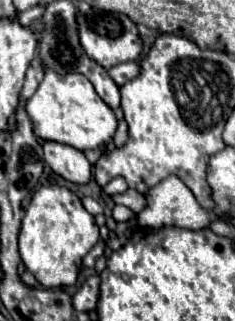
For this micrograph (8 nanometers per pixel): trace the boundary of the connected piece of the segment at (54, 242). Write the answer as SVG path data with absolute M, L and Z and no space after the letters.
M41 187L33 193L29 207L21 219L19 255L33 277L47 289L69 287L77 283L81 261L89 249L99 241L99 227L95 217L87 213L81 199L67 187Z

